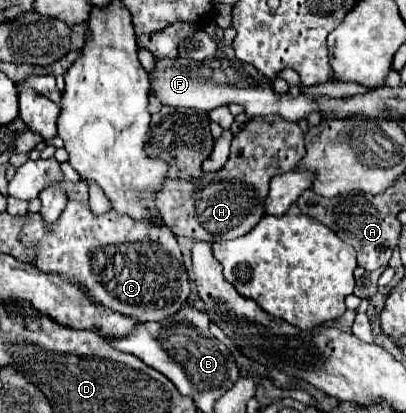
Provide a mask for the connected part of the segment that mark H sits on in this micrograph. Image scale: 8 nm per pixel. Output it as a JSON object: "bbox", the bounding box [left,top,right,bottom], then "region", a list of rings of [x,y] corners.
{"bbox":[156,115,304,241],"region":[[[276,115],[270,117],[254,117],[242,133],[232,139],[228,163],[216,173],[204,173],[196,181],[182,181],[182,179],[166,179],[166,185],[156,191],[156,207],[174,235],[184,235],[196,241],[228,241],[240,235],[246,235],[254,225],[264,217],[264,199],[268,195],[268,183],[274,175],[294,171],[296,163],[304,157],[304,139],[302,129],[298,123],[286,123]]]}

